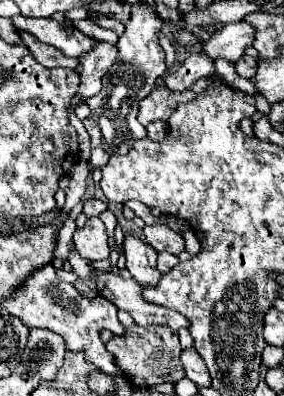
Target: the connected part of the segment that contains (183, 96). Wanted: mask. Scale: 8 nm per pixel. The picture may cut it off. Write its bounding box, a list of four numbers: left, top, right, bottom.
[138,87,194,125]

